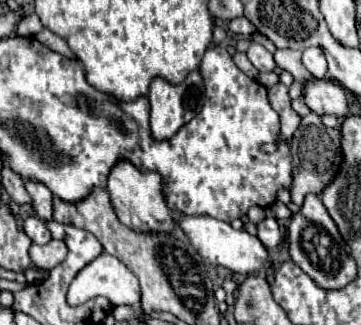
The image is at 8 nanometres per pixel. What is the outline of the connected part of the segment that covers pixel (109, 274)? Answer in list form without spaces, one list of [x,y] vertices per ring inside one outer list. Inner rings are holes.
[[[101,253],[99,257],[95,257],[91,263],[87,263],[71,281],[69,291],[67,291],[67,303],[71,307],[83,305],[85,301],[89,301],[91,297],[107,297],[113,305],[139,305],[139,281],[137,277],[113,255],[109,253]]]

